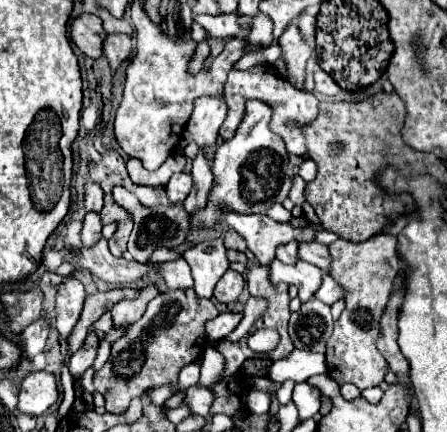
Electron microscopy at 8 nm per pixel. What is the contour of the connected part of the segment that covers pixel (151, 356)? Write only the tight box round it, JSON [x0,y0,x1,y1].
[93,288,219,414]

